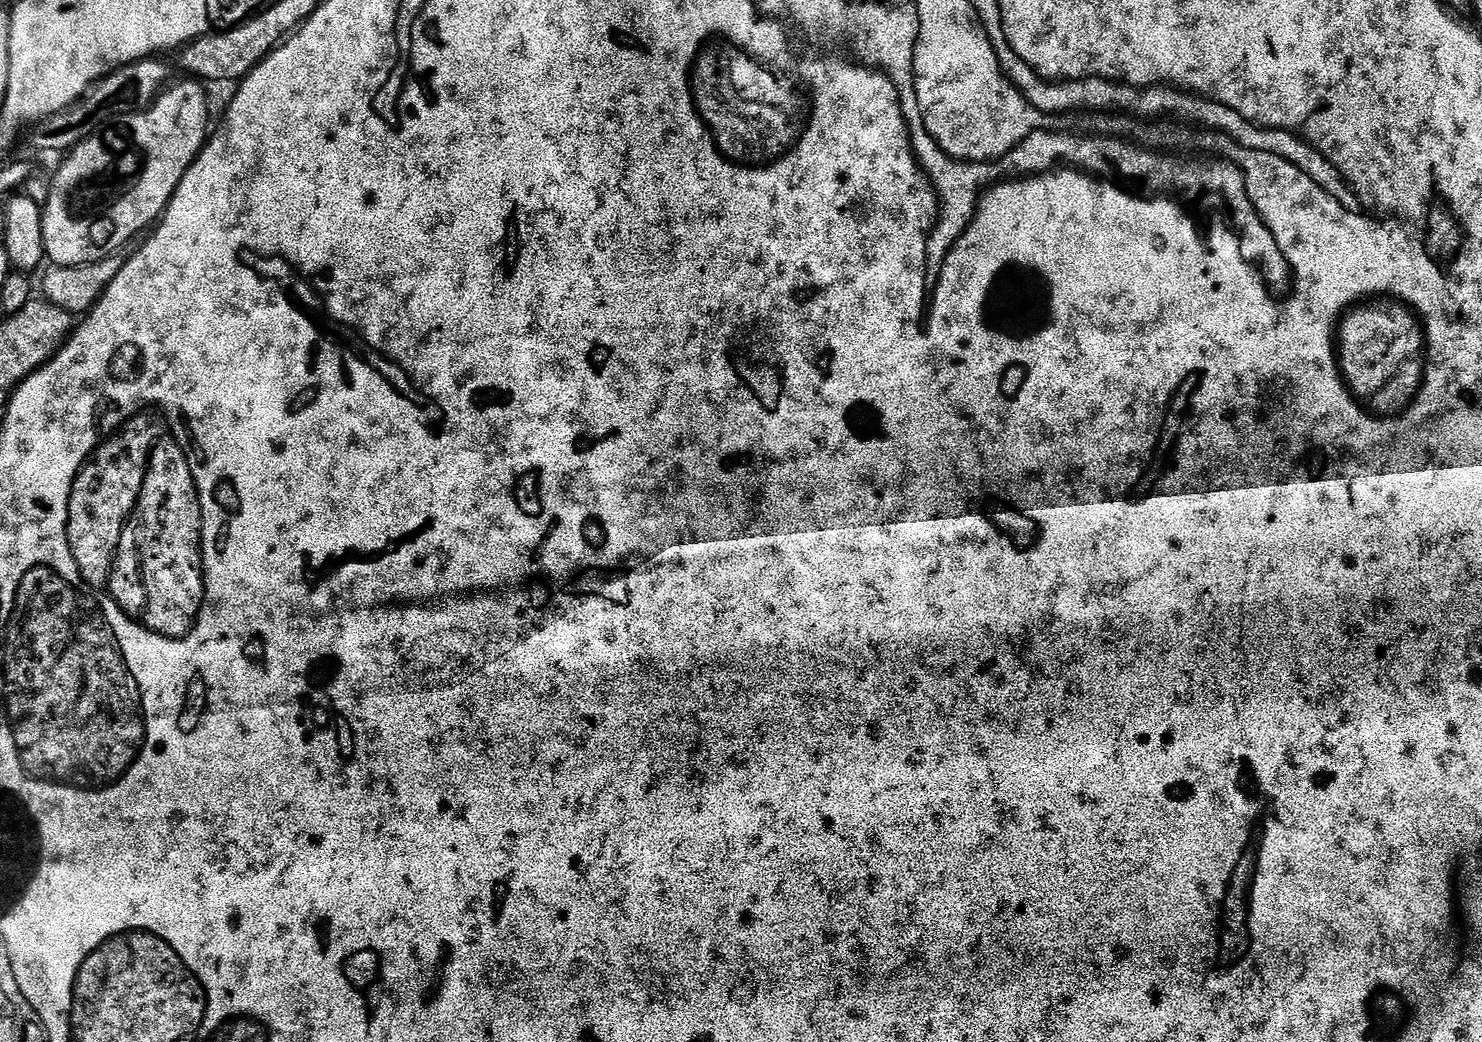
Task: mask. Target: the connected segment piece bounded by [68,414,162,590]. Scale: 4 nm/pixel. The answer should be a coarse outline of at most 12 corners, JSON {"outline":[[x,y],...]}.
{"outline":[[152,414],[101,439],[72,483],[68,545],[105,587],[162,435]]}

